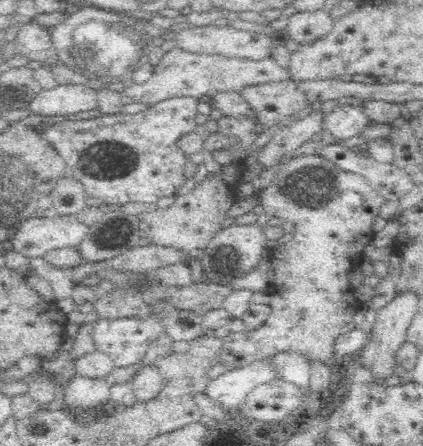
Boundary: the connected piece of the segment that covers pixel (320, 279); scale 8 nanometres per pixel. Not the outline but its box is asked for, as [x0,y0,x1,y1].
[220,153,388,369]

